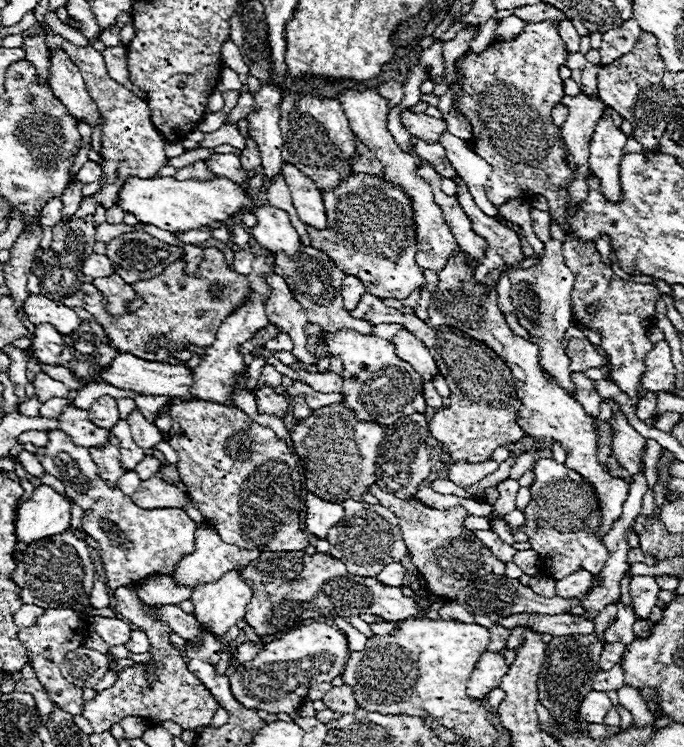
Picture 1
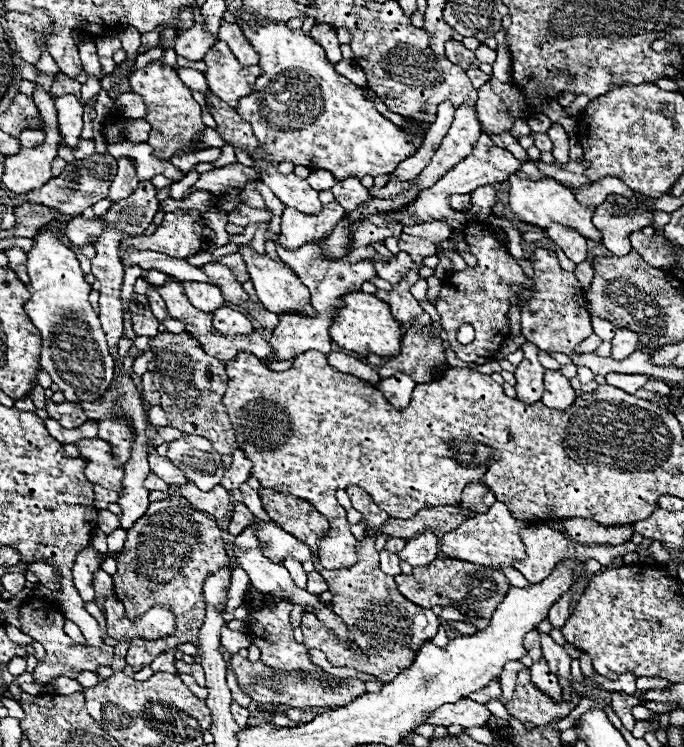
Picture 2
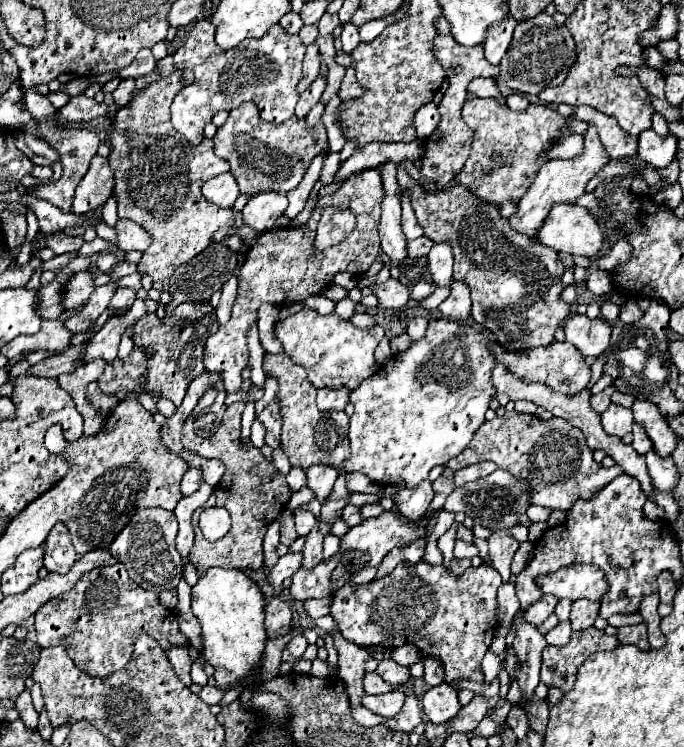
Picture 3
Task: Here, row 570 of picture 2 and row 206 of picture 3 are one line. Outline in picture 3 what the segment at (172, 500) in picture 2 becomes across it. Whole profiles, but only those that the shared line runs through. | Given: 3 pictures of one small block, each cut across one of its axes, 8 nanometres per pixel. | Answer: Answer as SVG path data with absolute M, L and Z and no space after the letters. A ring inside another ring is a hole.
M178 70L170 76L160 76L148 88L140 90L136 100L116 112L110 130L112 152L108 160L116 174L114 196L118 202L118 218L134 220L152 234L152 246L142 256L138 272L146 272L154 282L160 282L164 290L174 270L198 256L210 244L218 228L234 226L231 208L218 208L202 196L202 184L206 180L230 172L228 162L214 154L212 140L190 146L182 134L172 128L170 104L182 88L184 84Z

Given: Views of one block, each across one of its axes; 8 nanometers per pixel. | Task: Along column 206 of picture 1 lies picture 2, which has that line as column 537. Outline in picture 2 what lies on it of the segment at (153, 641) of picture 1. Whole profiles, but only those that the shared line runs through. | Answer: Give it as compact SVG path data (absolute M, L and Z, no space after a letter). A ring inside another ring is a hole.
M518 672L516 678L516 690L510 700L510 704L504 704L510 716L518 718L522 724L532 722L534 726L544 726L554 720L566 718L572 708L576 708L578 698L564 700L560 704L552 702L548 696L544 696L538 688L532 686L528 672Z

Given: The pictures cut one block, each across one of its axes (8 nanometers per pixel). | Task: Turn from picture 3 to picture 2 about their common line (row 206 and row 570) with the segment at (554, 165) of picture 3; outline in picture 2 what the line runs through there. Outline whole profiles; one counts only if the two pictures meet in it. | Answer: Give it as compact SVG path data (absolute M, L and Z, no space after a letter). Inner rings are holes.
M536 524L536 526L530 526L530 528L524 528L520 532L520 538L526 546L526 558L524 560L516 560L514 562L514 568L520 570L524 574L524 578L532 584L538 584L540 580L548 578L548 574L552 572L552 568L556 568L556 564L564 558L572 558L572 560L586 560L586 558L596 558L596 560L602 566L608 566L612 560L618 556L624 556L629 552L637 552L639 545L627 542L626 544L618 546L586 546L586 544L580 544L580 542L574 542L574 540L568 540L564 534L556 532L556 530L550 530L546 524Z

